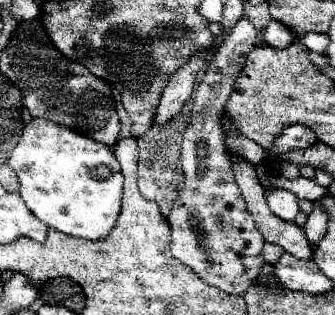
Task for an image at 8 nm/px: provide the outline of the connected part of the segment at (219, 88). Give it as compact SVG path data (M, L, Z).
M241 18L221 46L207 66L207 74L197 86L193 98L193 120L185 128L181 142L181 168L185 184L179 192L179 198L173 202L167 222L173 230L173 256L187 264L207 284L217 286L227 294L241 296L249 284L257 280L265 264L261 256L265 240L257 230L235 182L231 170L231 154L225 146L225 132L219 116L233 92L235 78L241 74L247 62L247 54L257 48L255 26L247 18Z

